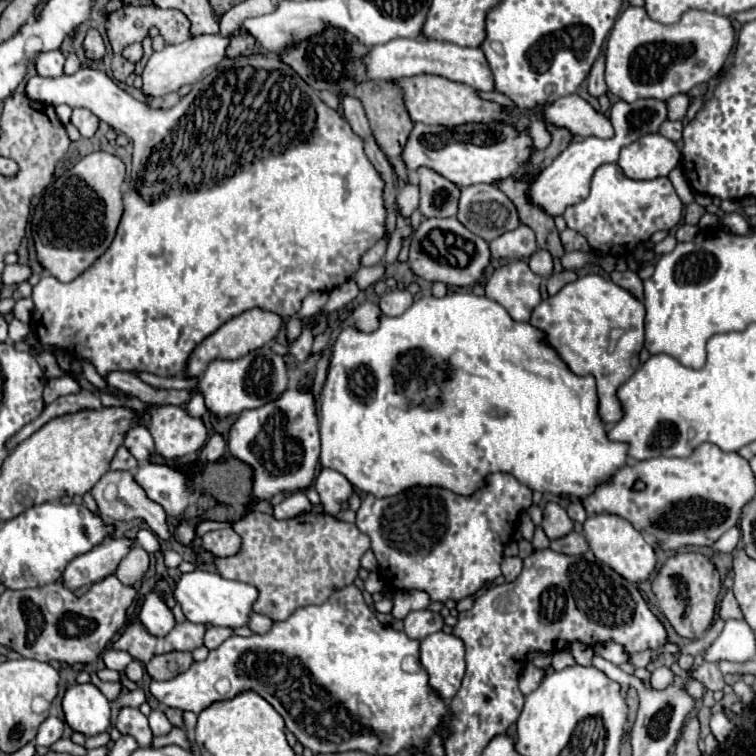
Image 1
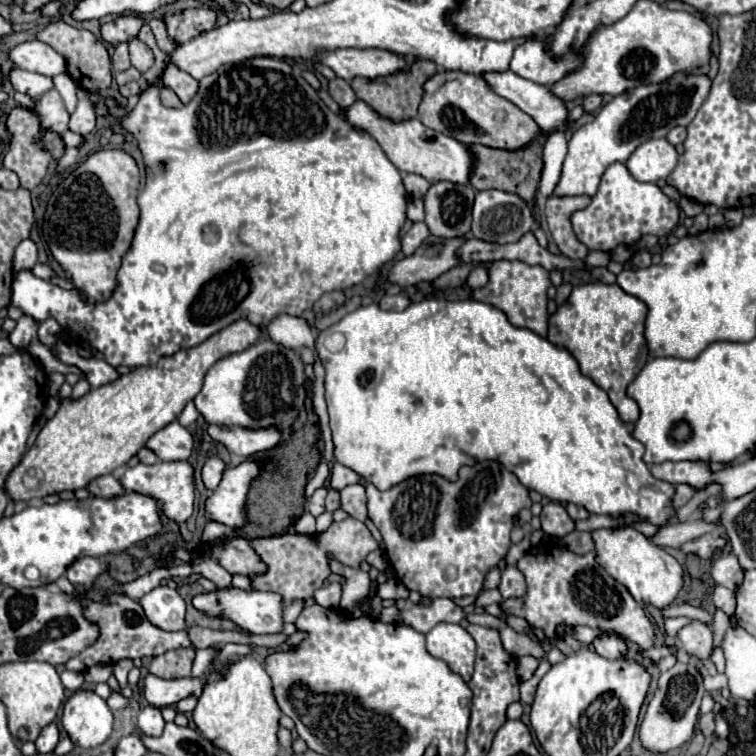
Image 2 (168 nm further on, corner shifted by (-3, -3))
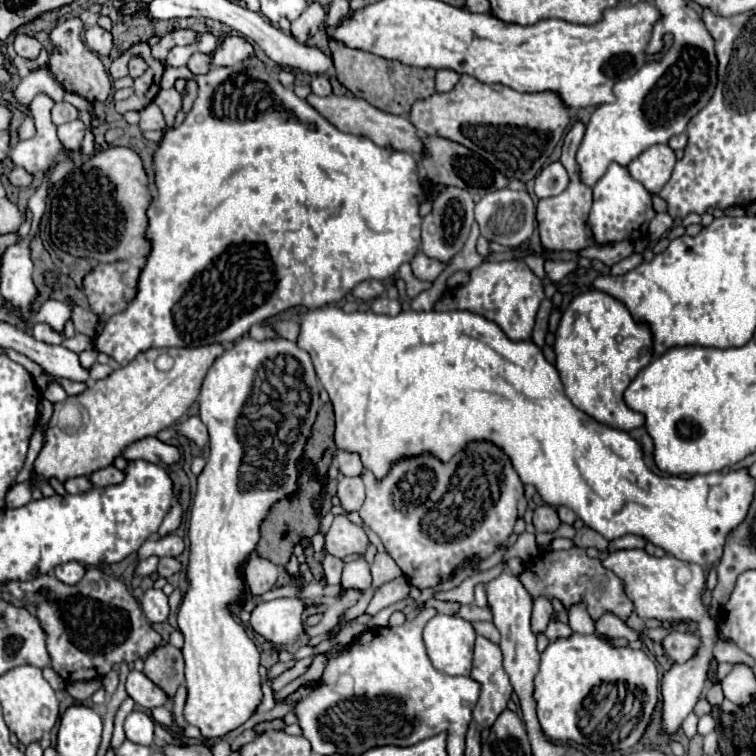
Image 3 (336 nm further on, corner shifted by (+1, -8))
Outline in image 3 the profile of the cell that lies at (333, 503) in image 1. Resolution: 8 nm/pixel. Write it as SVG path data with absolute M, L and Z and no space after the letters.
M340 450L340 452L336 454L336 460L340 462L340 472L342 472L344 476L360 476L362 470L364 470L364 466L362 466L358 454Z

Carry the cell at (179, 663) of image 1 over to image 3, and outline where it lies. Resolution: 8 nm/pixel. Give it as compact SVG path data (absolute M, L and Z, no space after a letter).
M170 644L158 646L144 660L144 674L158 684L168 698L174 698L180 684L184 684L184 660L182 652Z

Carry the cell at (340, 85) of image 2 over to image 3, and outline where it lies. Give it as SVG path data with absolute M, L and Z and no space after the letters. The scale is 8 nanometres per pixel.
M314 76L310 82L310 88L312 88L312 94L316 94L316 96L332 94L332 86L330 86L326 76Z

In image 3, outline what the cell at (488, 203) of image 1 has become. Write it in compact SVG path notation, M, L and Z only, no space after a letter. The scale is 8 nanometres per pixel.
M510 188L494 190L488 192L476 204L476 220L480 224L480 234L486 240L498 242L502 246L518 246L532 236L536 220L536 204L526 190L510 190Z

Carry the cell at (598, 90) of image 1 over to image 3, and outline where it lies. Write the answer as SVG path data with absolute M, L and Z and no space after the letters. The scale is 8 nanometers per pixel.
M576 122L564 138L560 162L570 176L566 190L554 198L544 198L538 202L538 232L540 232L542 248L546 248L546 250L580 252L588 244L592 244L592 230L588 226L588 212L592 206L592 188L584 186L584 182L580 182L580 168L576 166L576 150L582 142L584 130L586 130L586 126L582 122Z

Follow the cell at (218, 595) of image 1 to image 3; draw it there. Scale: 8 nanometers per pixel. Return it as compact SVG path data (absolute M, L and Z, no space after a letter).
M276 598L262 602L252 612L250 626L266 640L288 646L298 642L304 632L302 614L306 608L308 604L298 598Z

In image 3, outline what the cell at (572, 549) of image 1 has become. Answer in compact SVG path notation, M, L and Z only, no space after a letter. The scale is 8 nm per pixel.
M582 526L582 528L576 532L574 544L580 546L580 548L590 548L590 546L592 546L592 548L598 548L600 552L608 548L608 540L606 540L602 534L598 534L596 530L588 528L588 526Z

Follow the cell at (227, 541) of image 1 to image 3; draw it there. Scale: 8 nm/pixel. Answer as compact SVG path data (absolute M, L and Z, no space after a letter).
M252 554L248 558L248 562L244 564L244 580L254 596L260 596L260 594L272 590L276 584L278 572L280 572L280 568L276 564L268 562L256 554Z

